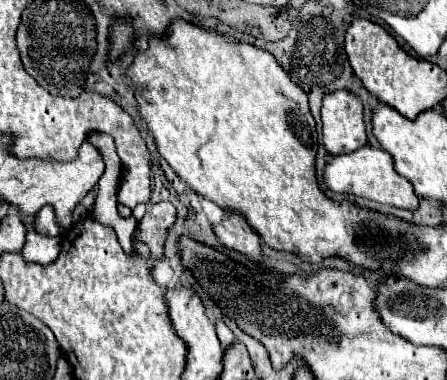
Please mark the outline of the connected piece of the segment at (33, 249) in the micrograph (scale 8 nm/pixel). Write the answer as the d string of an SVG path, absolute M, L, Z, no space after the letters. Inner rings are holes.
M25 218L23 222L27 226L27 242L25 242L25 248L21 250L21 256L25 258L25 262L35 262L41 266L55 262L61 252L61 238L39 236L33 230L33 218Z

